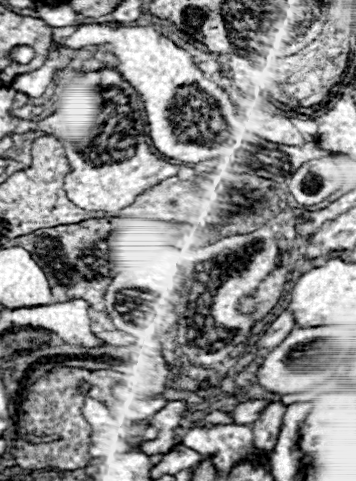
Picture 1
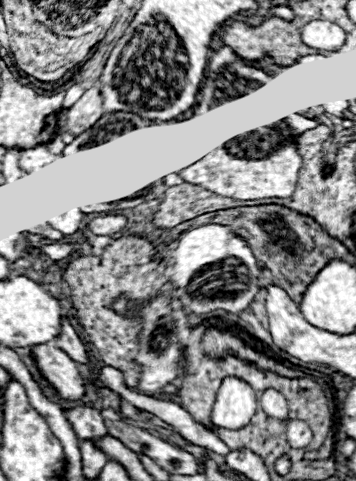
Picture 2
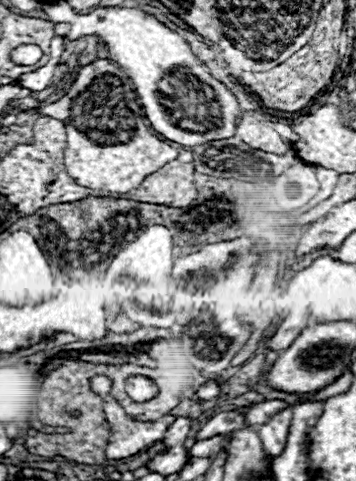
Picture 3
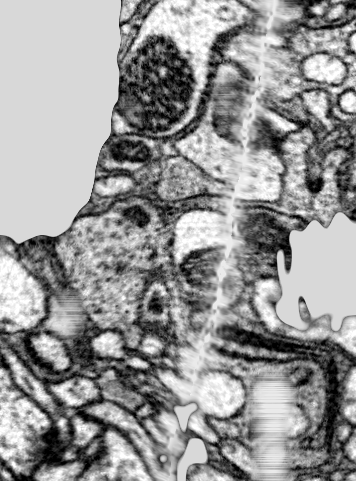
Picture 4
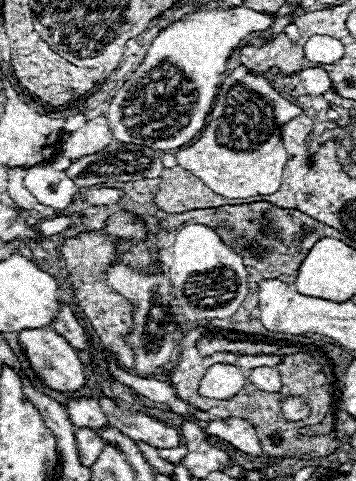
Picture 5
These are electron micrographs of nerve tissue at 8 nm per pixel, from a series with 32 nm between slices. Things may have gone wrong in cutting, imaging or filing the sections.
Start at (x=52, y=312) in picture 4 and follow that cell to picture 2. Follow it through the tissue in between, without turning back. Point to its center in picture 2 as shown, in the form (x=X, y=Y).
(x=68, y=341)

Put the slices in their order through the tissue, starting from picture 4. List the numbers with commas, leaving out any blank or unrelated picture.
4, 2, 5, 3, 1

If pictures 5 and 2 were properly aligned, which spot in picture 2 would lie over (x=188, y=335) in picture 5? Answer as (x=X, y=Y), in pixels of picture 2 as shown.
(x=196, y=339)

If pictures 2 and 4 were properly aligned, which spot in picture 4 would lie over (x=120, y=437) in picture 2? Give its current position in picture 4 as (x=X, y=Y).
(x=120, y=402)

